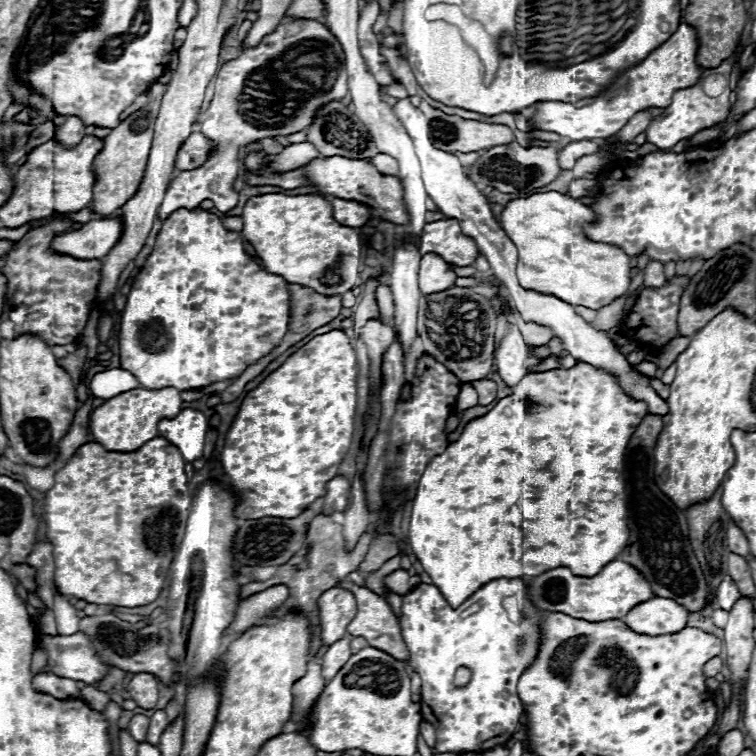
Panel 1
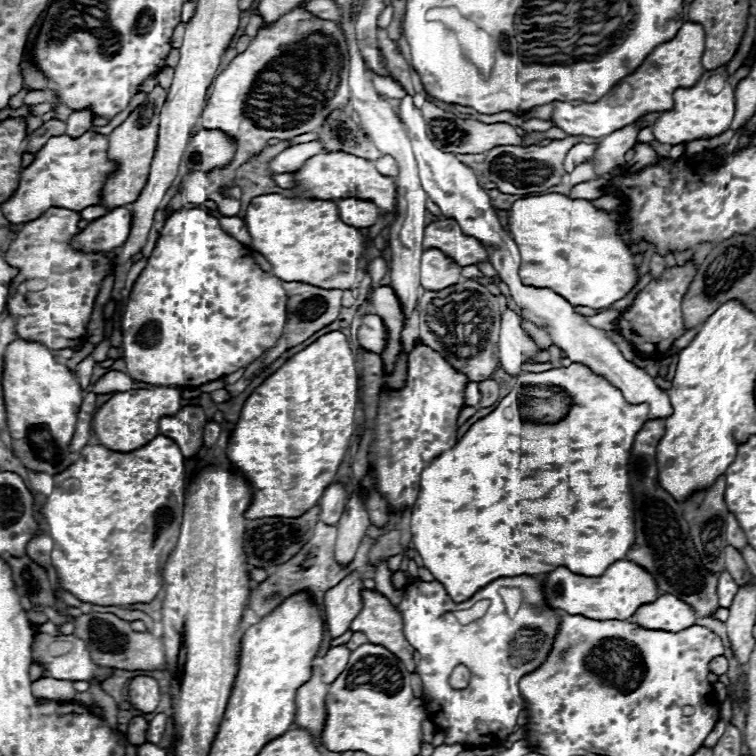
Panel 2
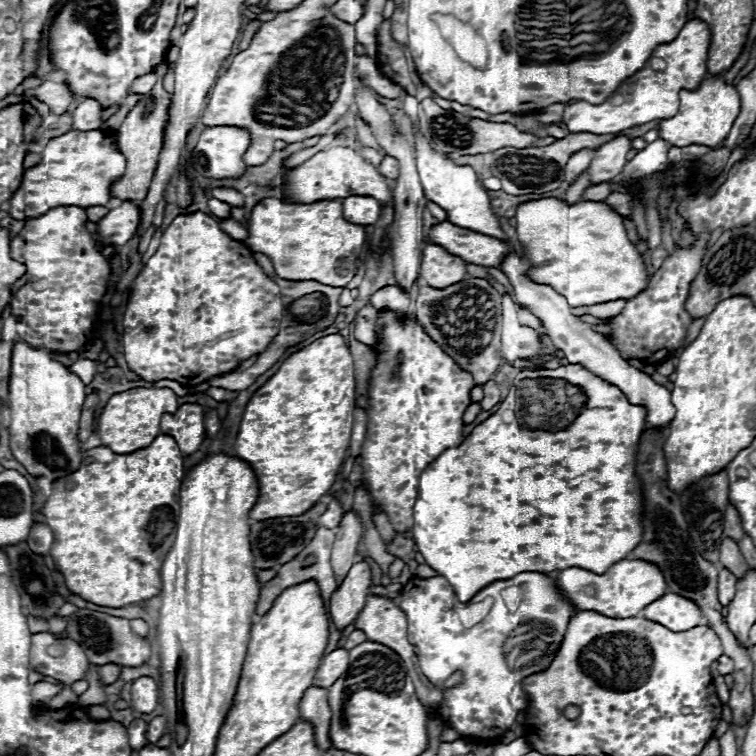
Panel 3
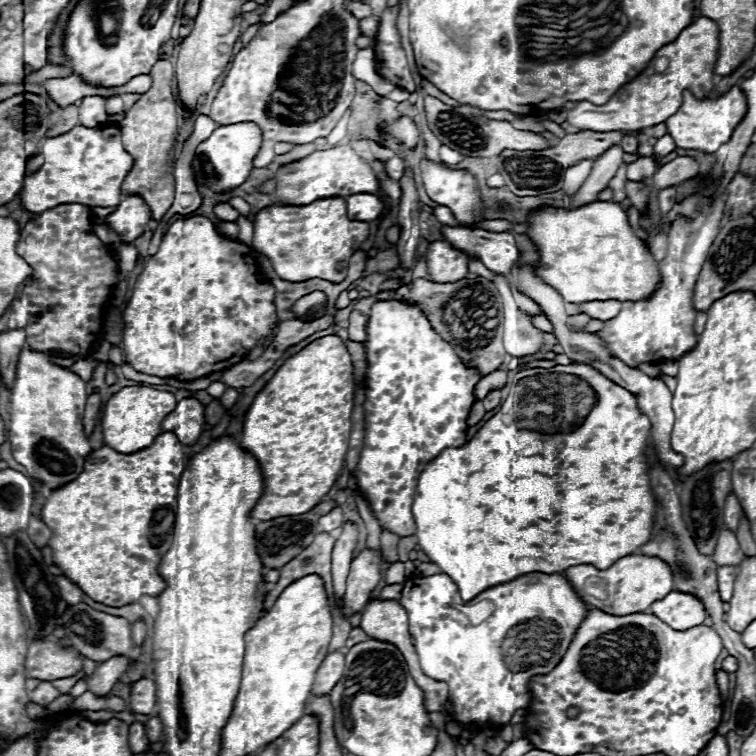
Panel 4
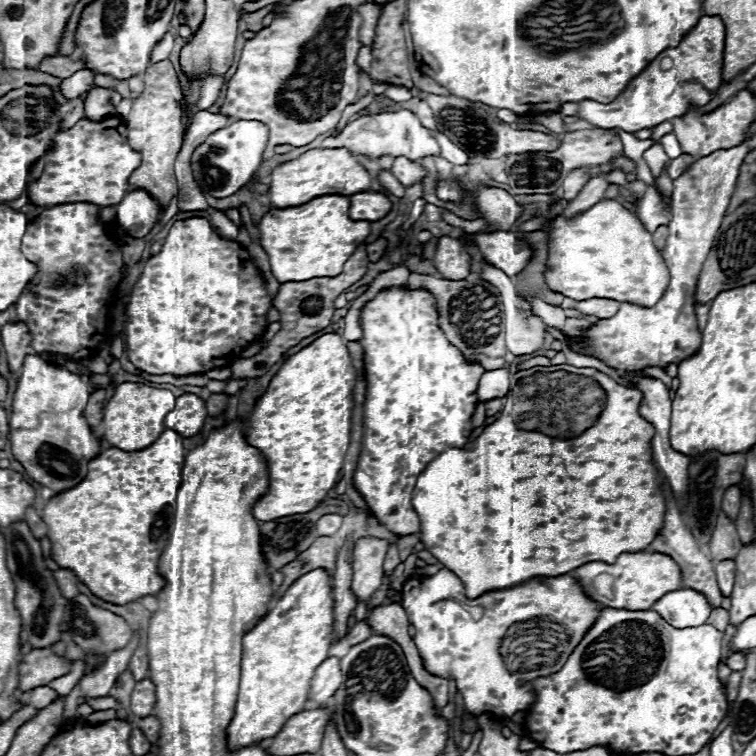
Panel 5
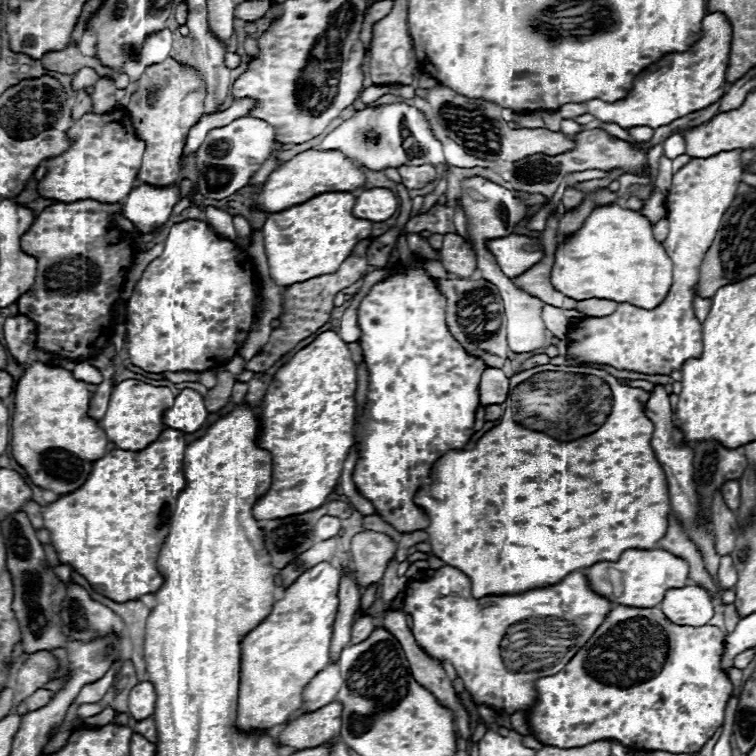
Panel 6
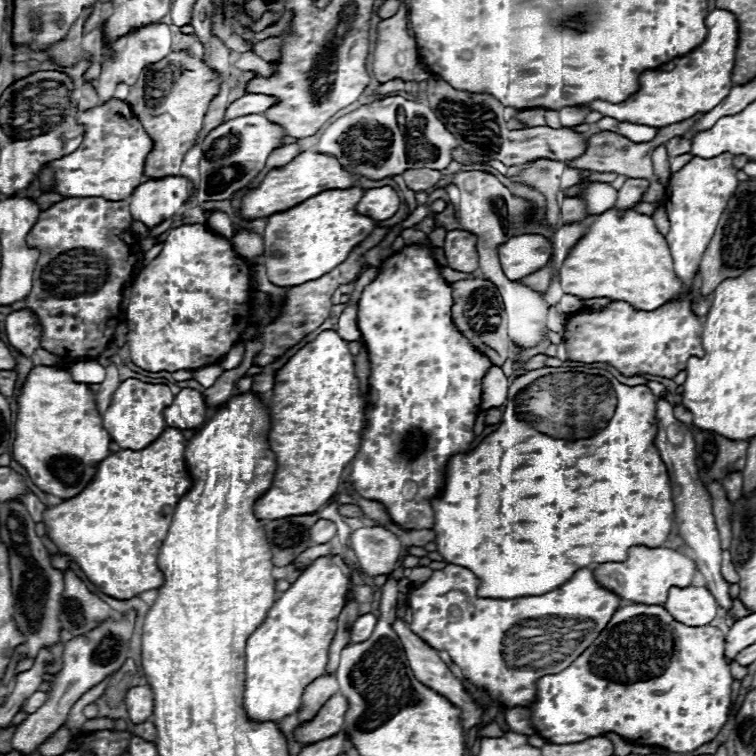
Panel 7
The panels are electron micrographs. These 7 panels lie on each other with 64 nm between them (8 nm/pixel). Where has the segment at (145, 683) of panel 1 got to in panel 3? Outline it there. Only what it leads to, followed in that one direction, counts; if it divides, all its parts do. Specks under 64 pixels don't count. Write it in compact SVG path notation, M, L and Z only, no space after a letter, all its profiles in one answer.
M148 676L134 680L130 704L134 710L138 710L142 714L150 714L158 704L158 684Z

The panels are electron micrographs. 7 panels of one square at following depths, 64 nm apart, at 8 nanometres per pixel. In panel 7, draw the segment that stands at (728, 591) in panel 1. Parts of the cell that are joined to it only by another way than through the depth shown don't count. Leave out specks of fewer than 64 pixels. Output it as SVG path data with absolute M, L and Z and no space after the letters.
M724 552L724 556L722 556L722 576L724 576L730 584L738 582L738 572L734 570L734 562L732 562L730 552Z

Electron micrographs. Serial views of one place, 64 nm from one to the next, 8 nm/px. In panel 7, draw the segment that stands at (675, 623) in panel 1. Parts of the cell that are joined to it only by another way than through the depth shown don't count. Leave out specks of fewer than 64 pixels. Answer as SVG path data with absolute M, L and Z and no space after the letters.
M688 586L688 588L672 588L668 592L668 600L664 608L672 612L672 616L688 626L708 626L718 610L714 596L704 586Z

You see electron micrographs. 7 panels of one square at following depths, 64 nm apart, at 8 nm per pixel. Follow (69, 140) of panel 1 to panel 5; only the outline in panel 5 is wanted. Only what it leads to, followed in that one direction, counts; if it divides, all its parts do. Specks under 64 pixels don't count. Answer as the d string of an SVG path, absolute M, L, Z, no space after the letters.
M94 86L86 96L84 96L84 116L90 120L102 120L104 116L114 116L116 110L110 102L112 90L110 88L100 88Z

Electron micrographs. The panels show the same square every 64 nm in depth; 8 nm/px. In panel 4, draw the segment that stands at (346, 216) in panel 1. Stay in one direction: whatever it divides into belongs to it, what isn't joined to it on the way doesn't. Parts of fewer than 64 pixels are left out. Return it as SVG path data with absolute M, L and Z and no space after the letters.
M352 194L346 198L346 204L348 204L348 218L364 222L376 220L386 208L386 202L376 194Z

